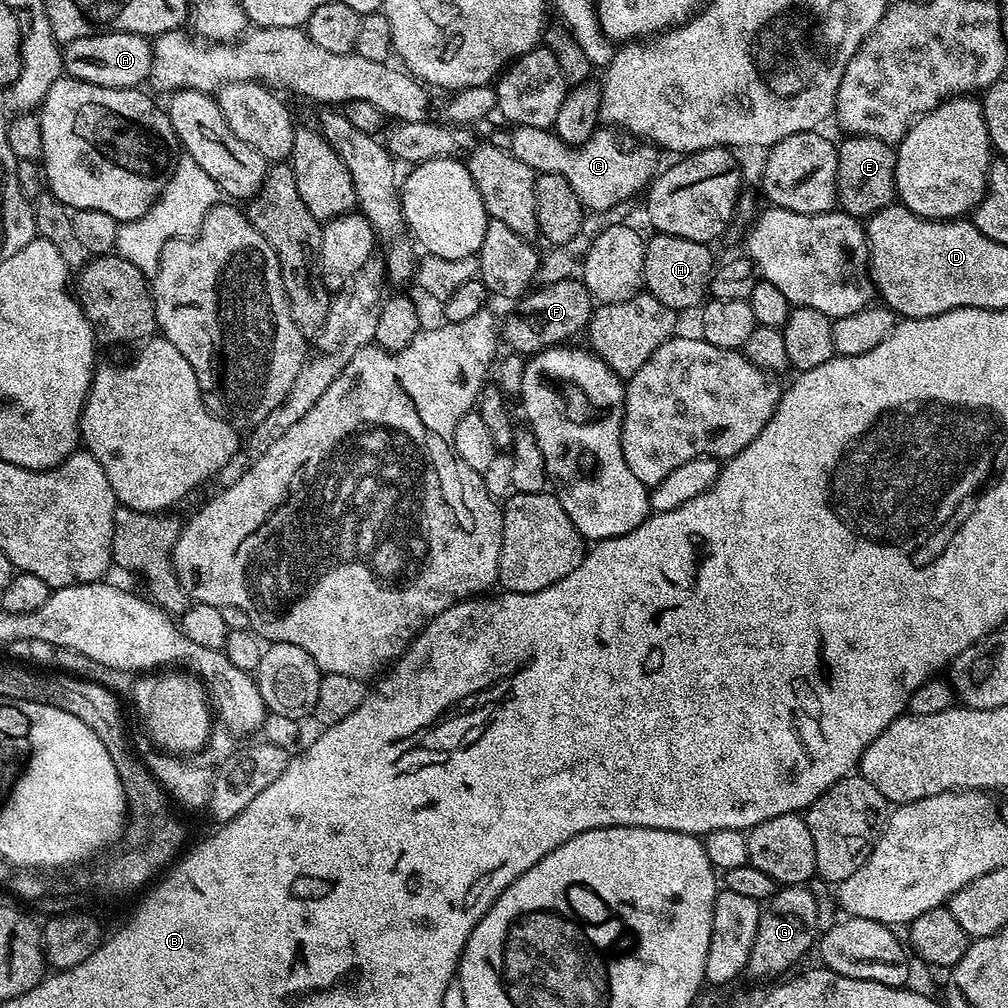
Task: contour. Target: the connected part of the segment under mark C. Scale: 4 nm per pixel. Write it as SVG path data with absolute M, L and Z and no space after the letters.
M517 124L511 129L506 147L518 158L518 162L526 162L537 174L562 174L570 186L574 186L574 194L589 212L616 209L620 203L626 203L643 193L657 175L657 149L647 142L636 142L633 148L627 148L619 140L611 127L601 126L586 142L575 146L562 142L555 131L546 128L534 128L525 124Z

